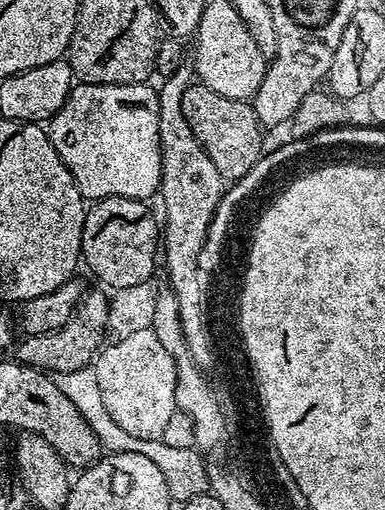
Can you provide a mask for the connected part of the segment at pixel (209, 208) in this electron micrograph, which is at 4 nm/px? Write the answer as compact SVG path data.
M183 63L180 71L161 82L162 89L158 94L158 118L160 119L160 139L162 143L162 184L160 198L166 208L166 221L164 217L164 265L170 272L169 288L174 290L178 306L180 307L180 323L186 336L188 347L192 351L194 360L199 365L206 367L214 357L214 349L210 346L208 338L194 327L202 326L206 317L198 301L208 291L208 284L204 278L204 271L200 267L200 251L204 247L209 227L213 223L214 215L224 194L224 182L220 171L212 164L212 159L200 147L188 119L184 117L182 104L184 91L195 80L196 72L193 64Z

